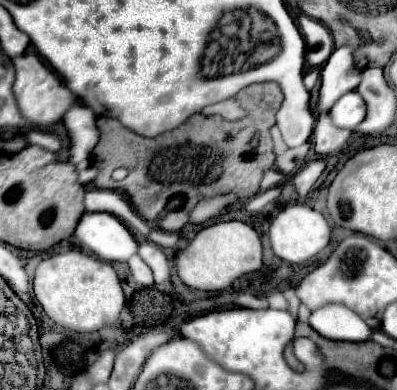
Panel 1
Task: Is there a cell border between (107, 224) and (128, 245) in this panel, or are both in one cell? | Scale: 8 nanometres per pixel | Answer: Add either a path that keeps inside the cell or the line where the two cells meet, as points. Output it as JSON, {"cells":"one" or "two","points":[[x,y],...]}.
{"cells":"one","points":[[118,235]]}

